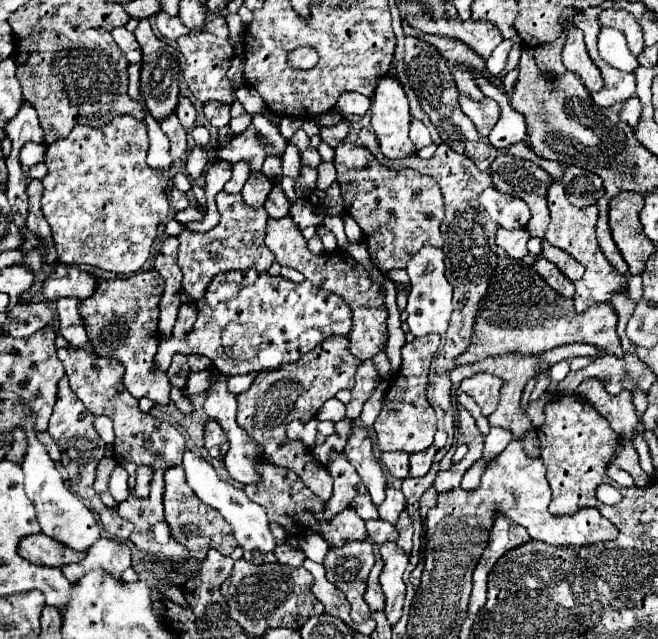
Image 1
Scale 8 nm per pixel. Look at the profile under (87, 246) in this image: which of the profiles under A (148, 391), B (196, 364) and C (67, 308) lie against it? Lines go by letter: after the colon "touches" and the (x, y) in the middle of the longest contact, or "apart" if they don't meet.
A: touches (129, 274)
B: apart
C: apart

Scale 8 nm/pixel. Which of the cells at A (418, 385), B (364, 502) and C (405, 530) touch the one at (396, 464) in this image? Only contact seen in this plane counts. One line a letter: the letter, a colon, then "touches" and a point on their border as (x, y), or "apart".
A: touches (395, 450)
B: apart
C: apart

